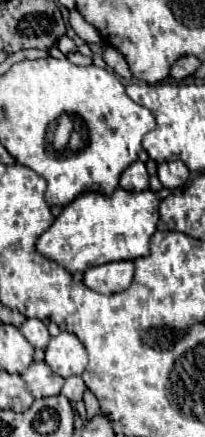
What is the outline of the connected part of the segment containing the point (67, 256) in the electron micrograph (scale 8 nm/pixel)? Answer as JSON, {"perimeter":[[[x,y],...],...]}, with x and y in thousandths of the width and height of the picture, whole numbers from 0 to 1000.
{"perimeter":[[[571,428],[561,442],[532,451],[483,446],[483,442],[405,442],[356,465],[307,474],[298,492],[190,542],[171,565],[190,584],[220,584],[229,593],[307,606],[337,625],[366,625],[366,620],[405,625],[454,606],[502,606],[541,597],[649,597],[668,588],[727,584],[727,547],[766,529],[766,510],[776,510],[776,455],[737,432],[639,442],[639,437]]]}

